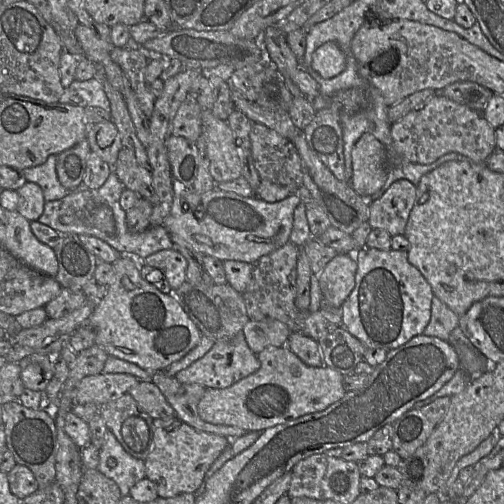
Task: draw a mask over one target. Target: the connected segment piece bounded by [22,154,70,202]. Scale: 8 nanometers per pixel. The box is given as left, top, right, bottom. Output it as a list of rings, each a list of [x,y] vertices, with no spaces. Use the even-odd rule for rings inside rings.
[[[52,154],[43,164],[22,170],[28,182],[41,187],[46,202],[62,199],[70,193],[70,190],[63,187],[58,179],[56,162],[57,155]]]

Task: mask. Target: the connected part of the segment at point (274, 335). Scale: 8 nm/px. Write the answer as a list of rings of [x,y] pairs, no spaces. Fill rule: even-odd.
[[[250,319],[243,328],[243,334],[250,349],[255,354],[259,354],[269,346],[286,346],[291,331],[285,323],[279,320]]]

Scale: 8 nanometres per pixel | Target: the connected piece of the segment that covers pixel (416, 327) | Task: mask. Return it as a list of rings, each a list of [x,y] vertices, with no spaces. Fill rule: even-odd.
[[[360,248],[354,254],[357,261],[356,282],[341,306],[342,325],[367,348],[391,350],[420,335],[431,318],[434,293],[421,272],[408,261],[404,250]]]

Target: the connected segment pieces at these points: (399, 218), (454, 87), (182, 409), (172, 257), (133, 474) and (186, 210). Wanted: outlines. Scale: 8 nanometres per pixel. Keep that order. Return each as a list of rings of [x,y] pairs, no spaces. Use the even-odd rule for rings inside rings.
[[[400,179],[369,204],[368,222],[372,229],[383,229],[391,237],[403,235],[416,198],[416,186]]]
[[[471,81],[455,82],[442,90],[446,98],[480,113],[484,113],[494,95],[488,88]]]
[[[164,371],[154,372],[151,381],[161,390],[176,416],[194,429],[228,439],[236,439],[247,433],[239,427],[215,425],[200,418],[198,403],[203,397],[206,387],[199,384],[181,383],[175,377],[165,374]]]
[[[176,249],[160,250],[142,260],[148,266],[160,269],[173,291],[186,281],[188,262]]]
[[[109,430],[100,449],[98,470],[117,484],[122,497],[128,496],[130,489],[146,477],[145,461],[127,453]]]
[[[178,187],[170,213],[162,226],[175,245],[189,245],[198,253],[221,261],[235,260],[253,264],[290,241],[294,210],[300,202],[297,194],[270,203],[256,196],[243,197],[216,187],[201,194]]]

